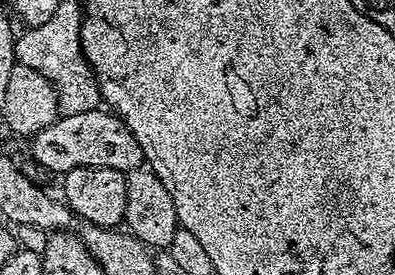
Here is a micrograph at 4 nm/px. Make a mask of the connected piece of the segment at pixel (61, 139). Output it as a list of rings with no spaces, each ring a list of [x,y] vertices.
[[[103,107],[67,117],[60,115],[52,125],[34,134],[30,141],[30,156],[53,175],[62,175],[77,167],[109,167],[128,174],[144,164],[141,143],[133,139],[114,112]]]

